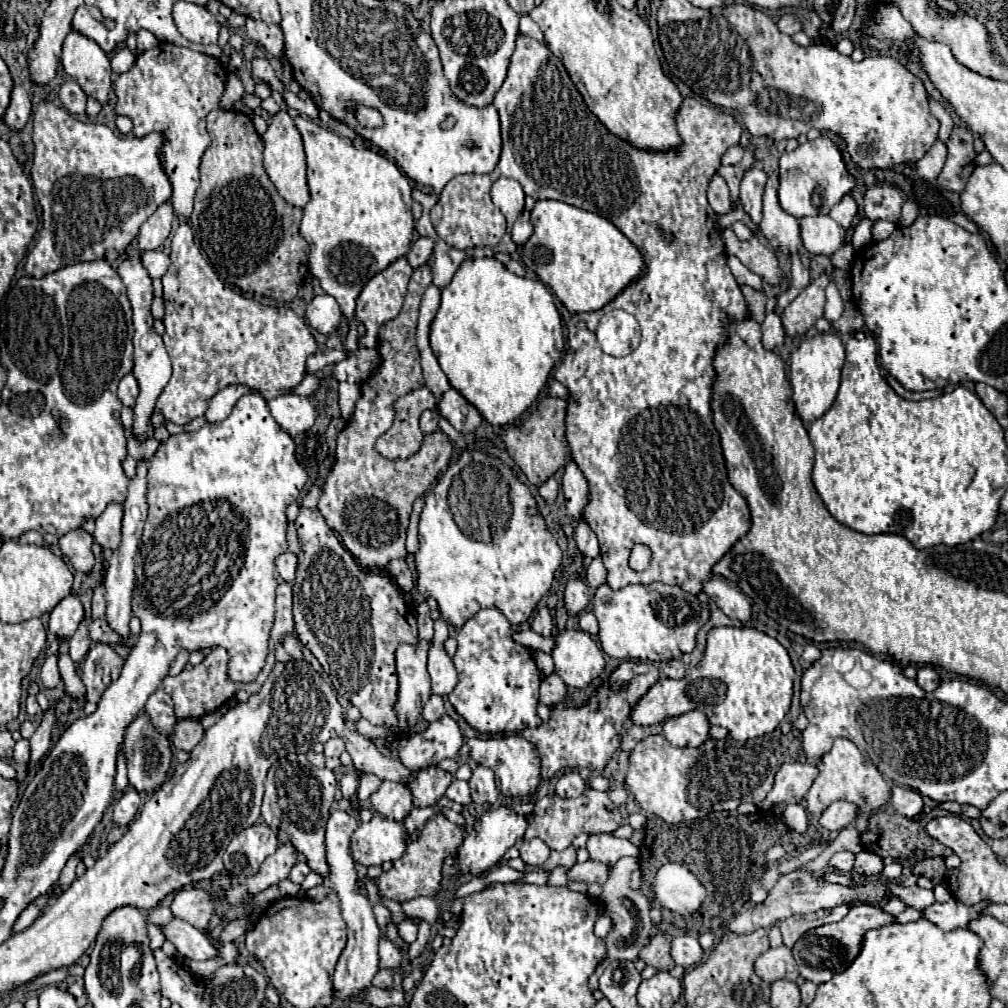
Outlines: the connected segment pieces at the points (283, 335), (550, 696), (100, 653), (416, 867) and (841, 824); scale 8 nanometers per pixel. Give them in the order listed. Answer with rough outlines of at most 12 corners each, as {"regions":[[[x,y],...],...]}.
{"regions":[[[180,223],[162,277],[172,377],[154,411],[186,425],[228,385],[268,399],[316,341],[226,287]],[[556,673],[542,679],[540,703],[556,705],[566,695],[566,685]],[[92,643],[82,665],[86,701],[98,703],[124,659]],[[434,815],[378,891],[398,903],[440,889],[442,861],[464,833]],[[848,801],[832,803],[820,825],[838,833],[854,823],[858,807]]]}

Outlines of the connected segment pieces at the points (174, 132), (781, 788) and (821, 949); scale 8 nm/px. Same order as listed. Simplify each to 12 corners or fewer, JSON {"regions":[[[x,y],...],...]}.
{"regions":[[[172,43],[114,81],[134,137],[158,155],[180,221],[194,209],[204,117],[226,67]],[[784,763],[762,810],[800,803],[816,779],[810,763]],[[878,905],[810,929],[792,947],[800,975],[820,985],[860,953],[866,931],[894,923]]]}

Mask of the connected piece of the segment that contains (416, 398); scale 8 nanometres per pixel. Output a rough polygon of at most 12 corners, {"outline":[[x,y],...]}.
{"outline":[[428,387],[400,397],[396,419],[376,441],[386,459],[406,459],[422,443],[419,419],[436,409]]}

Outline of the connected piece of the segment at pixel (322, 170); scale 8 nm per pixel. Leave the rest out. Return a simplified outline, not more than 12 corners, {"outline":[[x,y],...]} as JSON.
{"outline":[[294,119],[310,271],[350,321],[414,239],[408,177]]}

